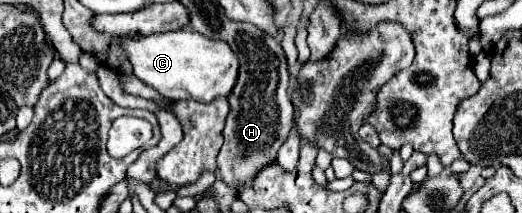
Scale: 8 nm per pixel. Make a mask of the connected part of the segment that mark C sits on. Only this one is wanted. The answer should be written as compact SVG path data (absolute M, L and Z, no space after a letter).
M192 29L122 39L120 47L132 65L134 77L150 85L170 101L194 99L210 103L216 95L226 97L236 83L238 63L234 51L226 43L208 39Z

